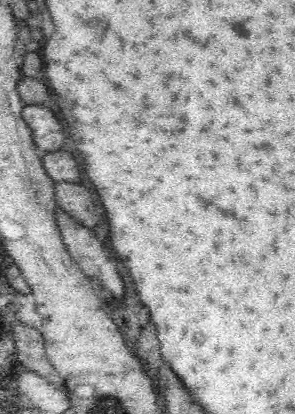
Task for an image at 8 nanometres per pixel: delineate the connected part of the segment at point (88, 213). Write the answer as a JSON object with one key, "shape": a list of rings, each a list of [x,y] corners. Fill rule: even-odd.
{"shape":[[[62,183],[55,187],[57,207],[66,212],[76,223],[94,231],[100,223],[96,215],[96,205],[92,201],[92,193],[80,184]]]}

